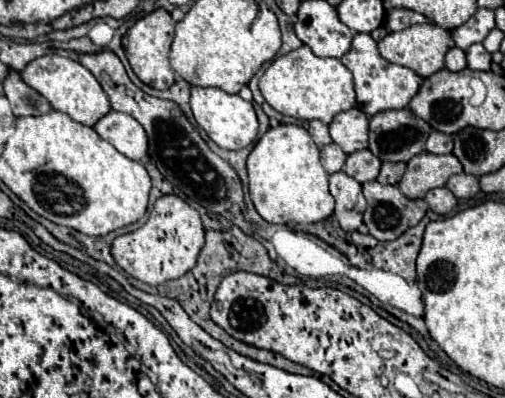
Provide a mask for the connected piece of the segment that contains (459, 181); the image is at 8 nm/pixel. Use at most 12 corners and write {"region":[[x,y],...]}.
{"region":[[458,173],[446,187],[458,197],[468,199],[480,191],[478,177]]}

